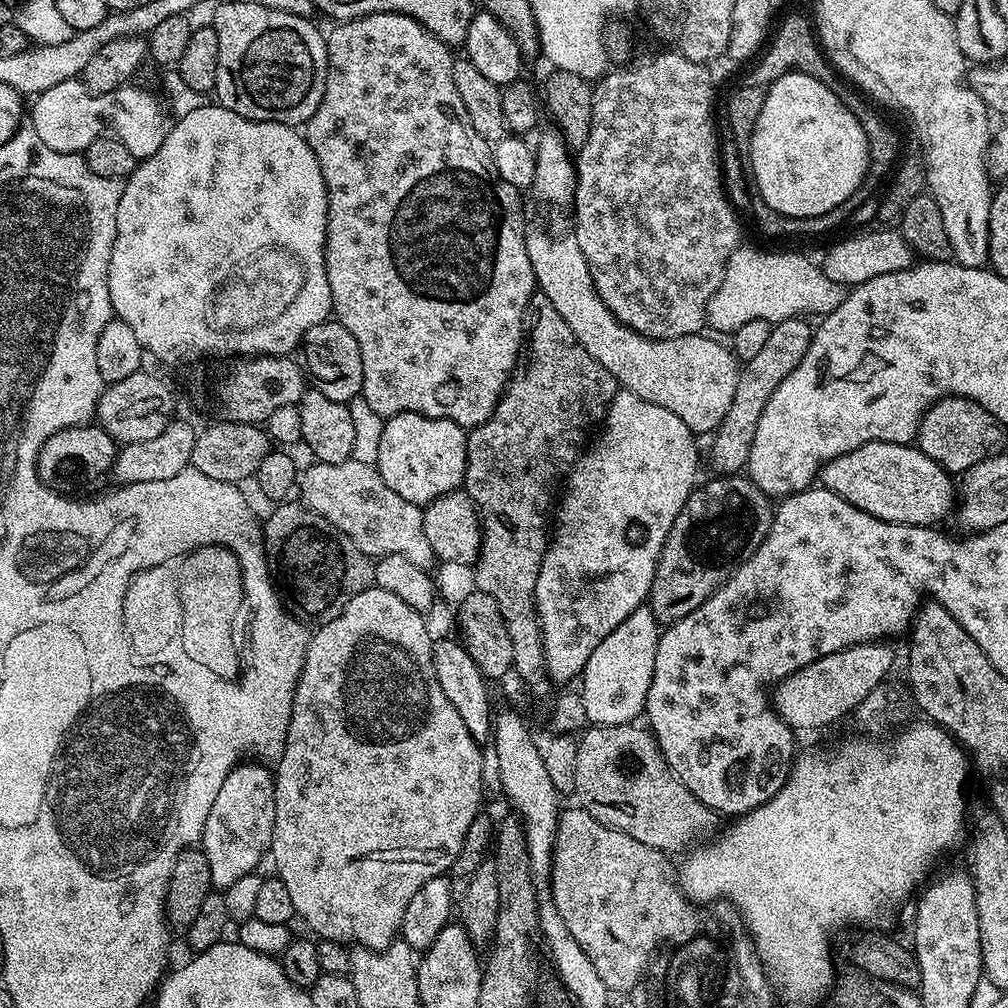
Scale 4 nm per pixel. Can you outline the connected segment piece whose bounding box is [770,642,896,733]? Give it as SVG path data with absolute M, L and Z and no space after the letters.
M873 642L870 644L859 644L850 646L841 652L826 654L790 674L785 680L775 685L770 692L770 703L782 720L793 728L797 733L816 732L819 728L828 728L831 724L839 722L843 716L851 717L859 708L874 689L881 687L885 682L884 679L892 672L892 663L895 662L896 656L892 653L892 648L888 642Z

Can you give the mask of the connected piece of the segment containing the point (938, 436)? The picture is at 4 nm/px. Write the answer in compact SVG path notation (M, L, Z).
M946 396L928 408L920 429L916 431L915 443L924 451L926 458L934 458L934 462L938 462L938 466L942 466L949 474L963 474L970 470L970 466L978 466L978 462L1001 451L1004 432L1005 425L976 400L965 396Z

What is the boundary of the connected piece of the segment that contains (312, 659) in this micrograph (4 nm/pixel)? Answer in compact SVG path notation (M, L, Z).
M375 586L362 590L362 594L354 594L350 602L346 602L343 612L323 621L317 632L311 633L304 665L296 683L294 706L290 714L290 726L286 734L286 746L279 760L274 764L274 830L270 860L276 863L275 875L290 890L290 899L294 902L294 910L299 919L308 923L308 928L320 940L337 940L345 946L372 948L381 952L400 936L403 914L410 898L420 887L435 876L445 875L458 858L462 850L462 842L466 830L470 830L470 822L481 815L480 794L485 791L483 784L483 768L485 753L480 752L481 745L470 734L462 714L446 698L442 686L438 686L438 678L434 670L434 654L432 645L434 636L428 633L428 624L423 615L415 612L402 598L390 594L390 590L382 590Z

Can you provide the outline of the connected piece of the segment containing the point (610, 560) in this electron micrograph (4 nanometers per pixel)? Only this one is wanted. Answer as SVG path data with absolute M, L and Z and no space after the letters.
M620 390L617 391L616 396L610 402L608 412L604 415L602 431L604 433L597 438L596 445L594 445L594 440L591 447L581 455L566 477L566 487L563 489L564 497L562 497L562 492L558 500L558 507L554 512L554 535L551 537L548 549L544 552L536 583L536 614L544 638L544 667L547 675L555 683L557 680L560 684L566 683L567 680L575 681L583 673L590 654L594 654L594 646L598 646L598 642L602 642L602 638L606 638L606 634L610 634L610 630L622 626L622 622L626 622L626 618L630 618L630 614L634 614L634 610L638 610L647 601L648 592L652 589L654 582L654 570L658 566L658 558L668 537L668 531L674 526L674 518L678 518L678 514L684 508L684 503L688 501L688 495L698 484L698 479L696 480L696 463L700 460L699 454L696 453L696 441L698 440L674 412L646 402L645 399L638 398L637 394Z

